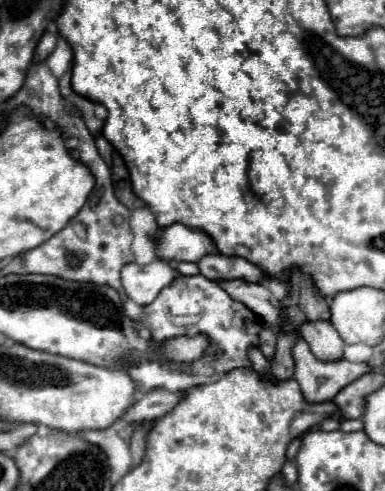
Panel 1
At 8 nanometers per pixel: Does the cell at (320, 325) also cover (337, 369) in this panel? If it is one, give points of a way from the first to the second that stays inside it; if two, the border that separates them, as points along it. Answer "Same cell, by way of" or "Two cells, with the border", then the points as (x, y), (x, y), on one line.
Two cells, with the border (299, 329), (304, 340), (312, 349), (313, 355), (317, 356), (317, 359), (328, 361), (339, 360), (343, 357)

